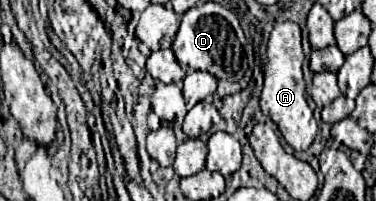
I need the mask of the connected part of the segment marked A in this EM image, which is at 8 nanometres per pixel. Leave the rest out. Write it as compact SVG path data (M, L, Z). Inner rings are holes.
M282 22L274 26L268 40L268 64L263 67L264 84L260 96L262 112L272 118L272 122L280 128L284 140L294 150L306 150L318 132L318 122L314 120L313 110L308 104L306 84L302 76L304 52L301 41L301 28L296 22Z

